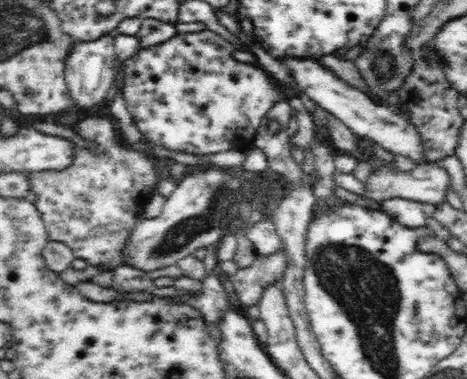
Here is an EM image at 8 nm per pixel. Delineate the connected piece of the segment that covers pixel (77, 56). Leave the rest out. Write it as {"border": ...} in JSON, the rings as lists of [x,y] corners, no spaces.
{"border":[[[109,34],[99,37],[89,43],[75,43],[72,46],[65,66],[65,83],[73,97],[75,108],[91,110],[93,106],[103,103],[111,84],[116,80],[117,59],[114,50],[114,38]]]}

